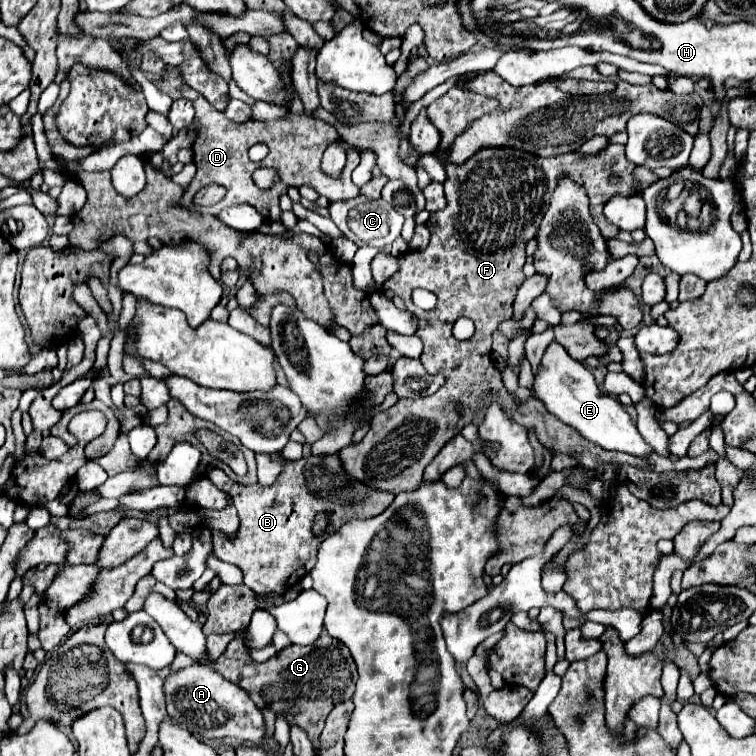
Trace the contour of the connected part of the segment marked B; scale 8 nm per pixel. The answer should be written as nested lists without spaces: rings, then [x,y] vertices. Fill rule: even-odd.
[[[310,456],[306,462],[304,462],[304,458],[298,460],[298,462],[284,462],[284,470],[280,472],[280,476],[276,478],[276,482],[274,482],[272,486],[262,486],[262,484],[258,484],[258,482],[256,482],[256,484],[248,484],[248,486],[244,486],[244,484],[236,484],[234,480],[230,480],[230,478],[228,478],[222,470],[218,470],[218,468],[212,468],[212,470],[206,474],[206,478],[208,478],[216,488],[220,488],[220,490],[224,490],[226,494],[230,494],[230,498],[234,500],[234,506],[236,506],[236,510],[238,510],[238,516],[240,516],[240,528],[238,528],[238,538],[236,538],[236,540],[228,540],[228,538],[224,538],[224,534],[220,534],[220,532],[214,534],[214,554],[216,554],[220,560],[224,560],[224,562],[236,564],[236,566],[244,572],[244,584],[246,584],[250,590],[254,590],[254,592],[262,592],[262,594],[266,594],[266,592],[286,592],[290,586],[294,586],[294,584],[302,578],[302,574],[306,576],[306,574],[312,570],[312,566],[316,564],[318,546],[320,546],[320,542],[322,542],[330,532],[336,532],[342,524],[346,524],[346,522],[352,520],[352,518],[374,518],[374,516],[378,516],[380,512],[384,512],[384,510],[392,504],[392,500],[394,500],[394,496],[392,496],[390,492],[372,490],[372,488],[368,488],[368,486],[364,486],[364,484],[360,484],[360,482],[348,478],[348,476],[344,474],[344,470],[342,470],[342,466],[340,466],[340,460],[338,460],[336,456],[322,456],[322,458]],[[324,510],[328,510],[328,512],[332,514],[332,516],[330,516],[330,524],[328,524],[328,530],[330,530],[330,532],[326,530],[324,534],[314,536],[314,534],[312,534],[312,520],[314,520],[314,514],[324,512]]]

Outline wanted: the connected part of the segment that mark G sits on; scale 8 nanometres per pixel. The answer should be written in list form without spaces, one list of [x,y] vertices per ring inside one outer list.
[[[326,630],[320,638],[310,646],[290,644],[272,656],[268,662],[258,664],[252,656],[244,650],[240,640],[232,640],[224,654],[214,660],[214,668],[228,680],[240,684],[248,690],[252,702],[262,710],[274,710],[276,714],[284,714],[288,724],[298,724],[310,738],[312,748],[320,750],[320,732],[324,728],[324,720],[334,708],[336,702],[348,700],[354,694],[354,686],[358,680],[356,664],[352,658],[346,658],[346,646],[328,636]]]

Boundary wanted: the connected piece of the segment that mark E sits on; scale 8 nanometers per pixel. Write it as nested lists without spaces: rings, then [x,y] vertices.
[[[552,342],[546,348],[538,372],[534,374],[532,394],[534,398],[542,400],[546,410],[554,414],[560,422],[572,426],[586,440],[602,446],[604,450],[620,450],[634,456],[652,454],[652,448],[642,440],[622,404],[598,390],[592,372],[586,370],[578,360],[574,360],[558,342]]]

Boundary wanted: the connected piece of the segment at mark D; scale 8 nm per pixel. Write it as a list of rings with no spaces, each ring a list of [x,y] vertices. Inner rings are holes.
[[[172,68],[172,70],[166,70],[162,74],[162,80],[158,84],[160,92],[168,94],[172,100],[178,100],[178,98],[188,98],[192,100],[194,108],[196,108],[196,120],[198,120],[198,138],[192,146],[192,152],[194,152],[194,164],[196,164],[196,176],[194,180],[190,182],[190,186],[186,188],[182,200],[180,200],[180,206],[182,208],[188,208],[192,206],[192,198],[194,194],[208,186],[208,184],[220,184],[228,190],[226,194],[226,206],[232,206],[232,204],[240,204],[240,202],[246,202],[250,206],[254,206],[266,220],[274,222],[280,218],[280,206],[278,206],[278,196],[286,192],[288,186],[302,186],[302,184],[308,184],[319,194],[319,197],[326,197],[330,202],[338,200],[350,200],[350,198],[356,198],[358,196],[358,186],[352,182],[350,174],[352,170],[358,166],[360,162],[360,156],[358,152],[348,146],[348,162],[342,170],[342,174],[338,178],[332,178],[328,176],[326,172],[322,172],[320,168],[320,160],[322,160],[322,154],[326,150],[326,146],[338,138],[338,132],[334,126],[322,122],[322,120],[316,120],[312,116],[294,116],[294,114],[288,114],[288,118],[282,118],[280,122],[256,122],[256,120],[250,120],[250,122],[244,122],[244,124],[236,124],[232,120],[228,120],[222,112],[218,112],[216,108],[210,106],[210,102],[196,90],[192,90],[188,84],[180,82],[180,76],[178,76],[178,68]],[[256,142],[262,142],[266,146],[270,146],[270,154],[266,160],[262,162],[252,162],[248,158],[248,148],[250,144],[256,144]],[[254,168],[274,168],[278,170],[280,174],[280,182],[276,182],[270,190],[260,190],[254,180],[252,180],[252,172]]]

